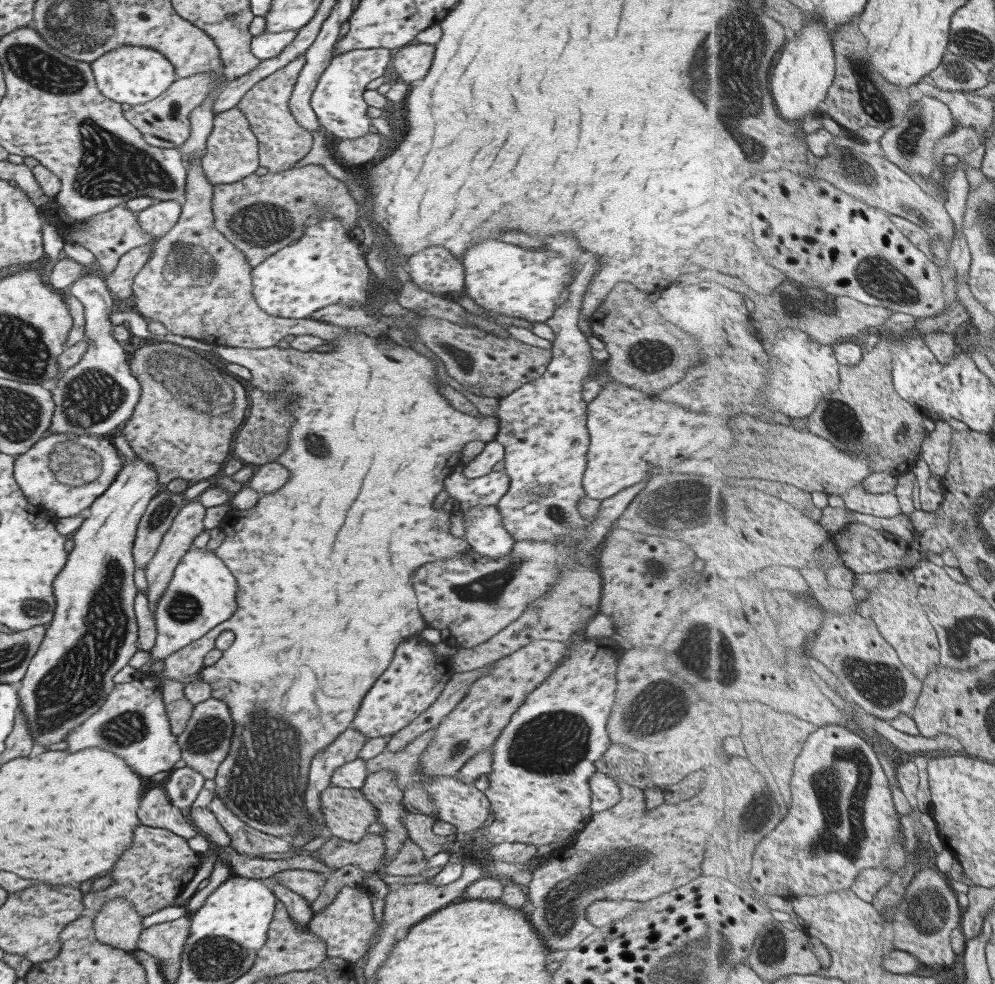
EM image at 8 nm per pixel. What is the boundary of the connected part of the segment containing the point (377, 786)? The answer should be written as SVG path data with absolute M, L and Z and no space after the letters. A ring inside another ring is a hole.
M382 770L368 775L364 786L360 788L378 811L378 822L384 828L381 834L384 836L386 861L392 861L402 849L402 843L408 839L408 832L402 824L402 817L407 812L402 803L404 793L394 778L391 771Z

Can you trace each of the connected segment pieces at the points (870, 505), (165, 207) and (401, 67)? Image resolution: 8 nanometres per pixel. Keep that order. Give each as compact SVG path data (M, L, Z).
M864 483L852 487L842 498L848 508L855 507L862 514L890 519L903 513L901 503L898 502L898 496L894 492L873 494L867 490Z
M161 200L136 212L136 215L142 230L154 238L159 238L166 235L176 225L181 208L180 201Z
M416 44L401 47L391 62L400 78L408 84L422 81L434 59L435 46L432 44Z

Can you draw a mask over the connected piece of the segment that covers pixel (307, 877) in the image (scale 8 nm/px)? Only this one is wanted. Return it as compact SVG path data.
M287 869L278 872L265 881L270 881L271 878L274 878L278 884L282 884L282 886L288 887L292 892L299 894L308 901L308 904L312 904L312 901L318 898L326 881L326 875L300 869Z

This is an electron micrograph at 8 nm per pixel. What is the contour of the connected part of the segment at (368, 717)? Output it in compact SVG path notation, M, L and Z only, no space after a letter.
M408 638L396 647L388 668L375 680L352 722L352 727L368 739L390 737L408 726L430 708L442 694L455 670L453 662L434 653L432 644L420 638Z

